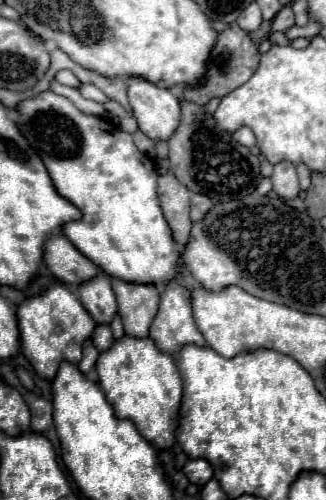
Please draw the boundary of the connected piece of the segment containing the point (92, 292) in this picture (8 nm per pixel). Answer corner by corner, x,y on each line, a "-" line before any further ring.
100,272
98,276
82,282
78,286
78,296
80,296
82,306
94,318
94,322
98,322
98,324
112,322
118,306
116,306
116,298
114,298
108,274

